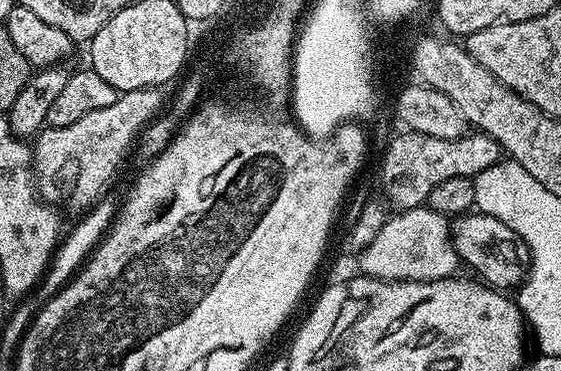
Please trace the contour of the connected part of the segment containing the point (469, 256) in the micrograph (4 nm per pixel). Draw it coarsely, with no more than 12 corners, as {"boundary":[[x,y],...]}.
{"boundary":[[469,211],[452,222],[461,262],[501,291],[522,285],[530,252],[508,225]]}

